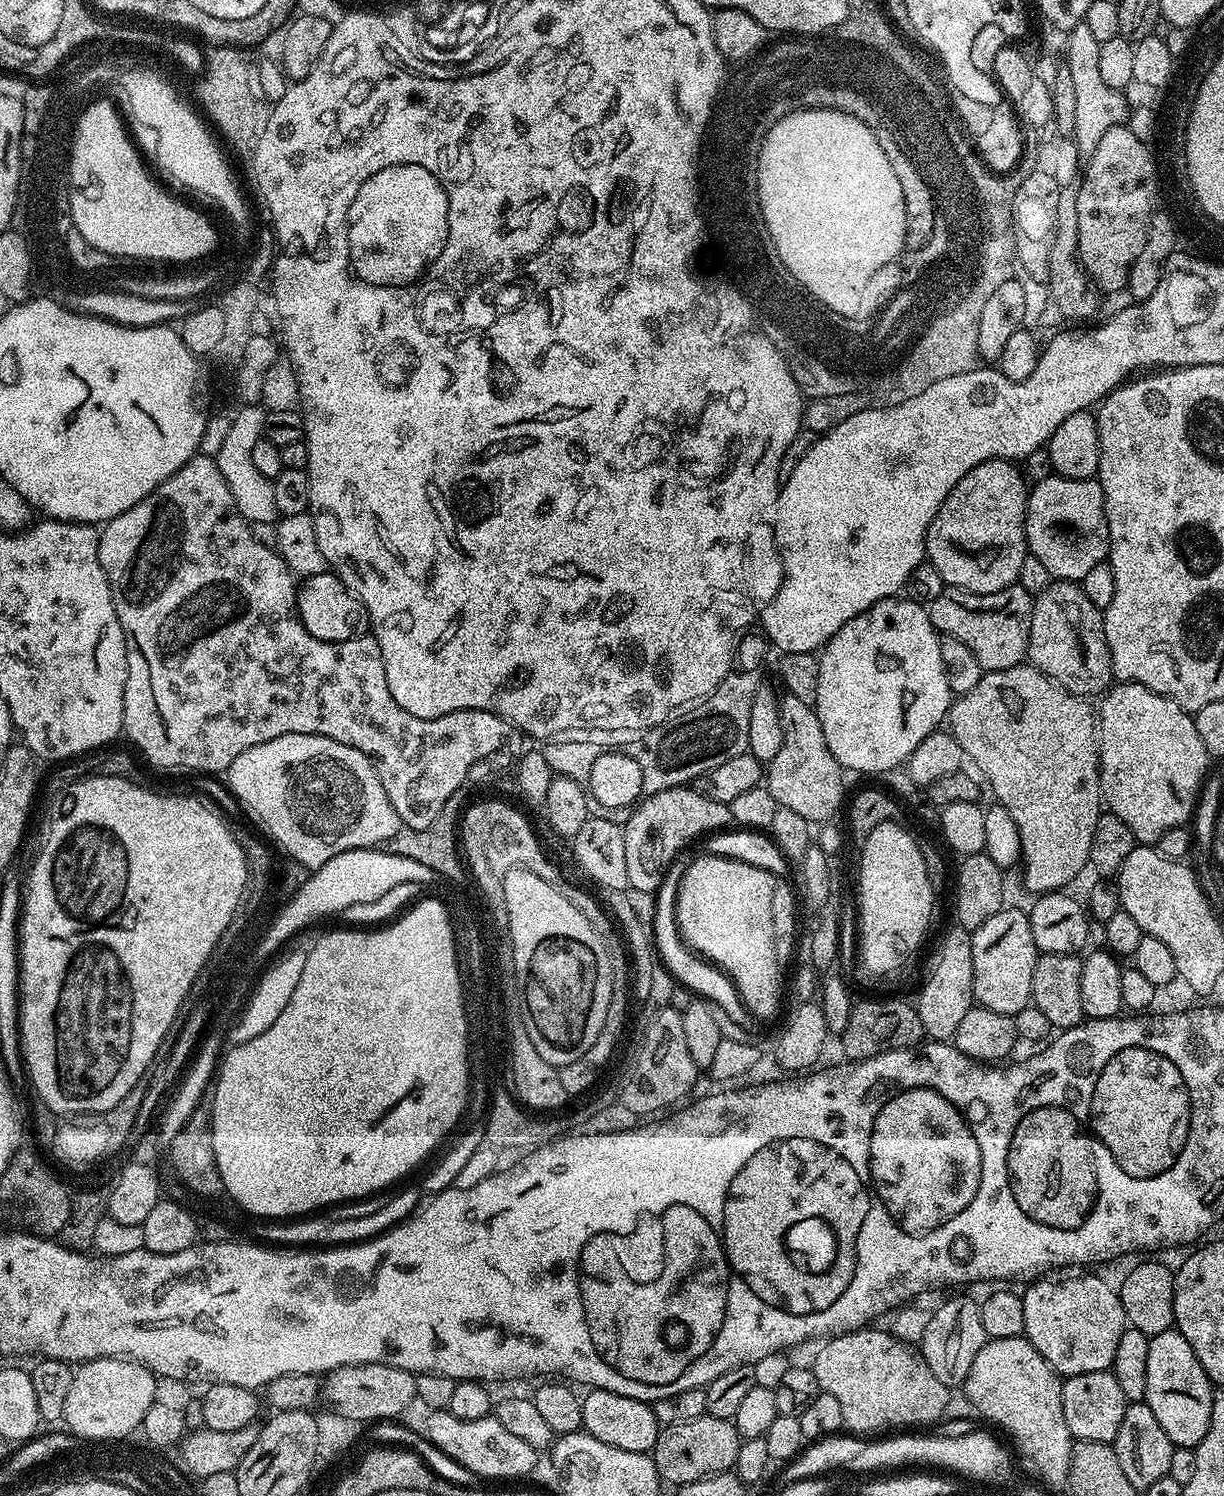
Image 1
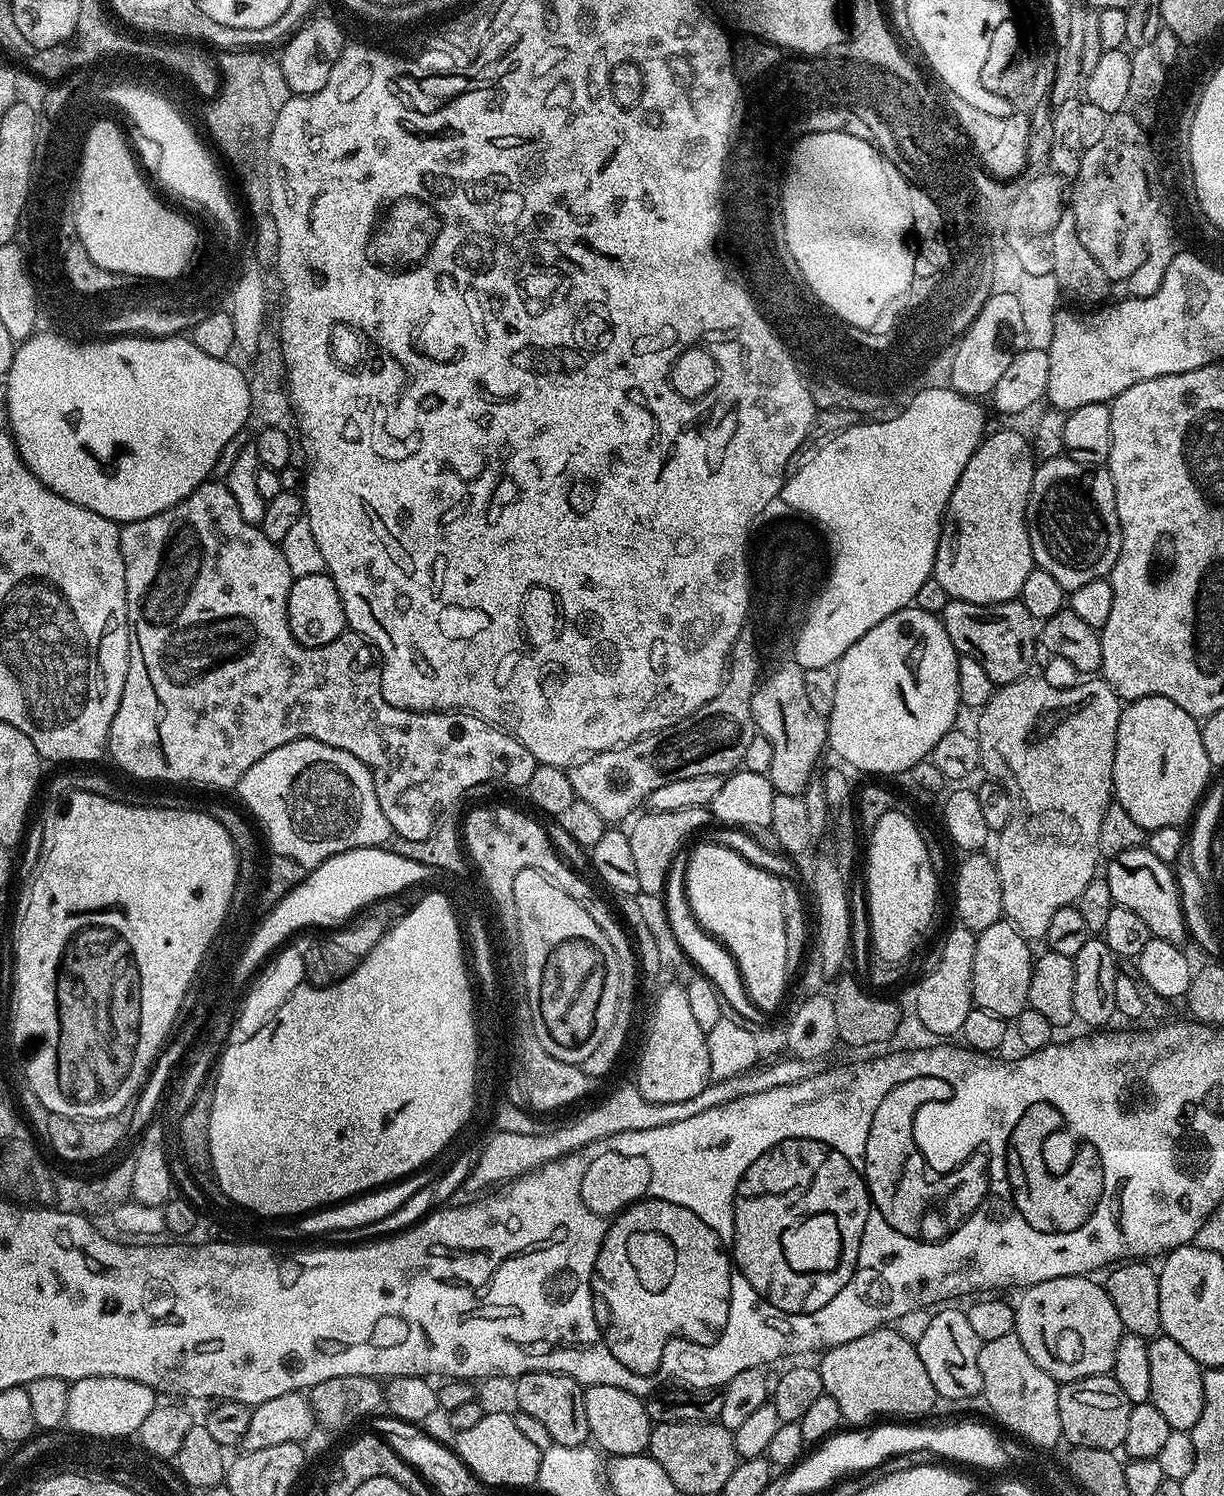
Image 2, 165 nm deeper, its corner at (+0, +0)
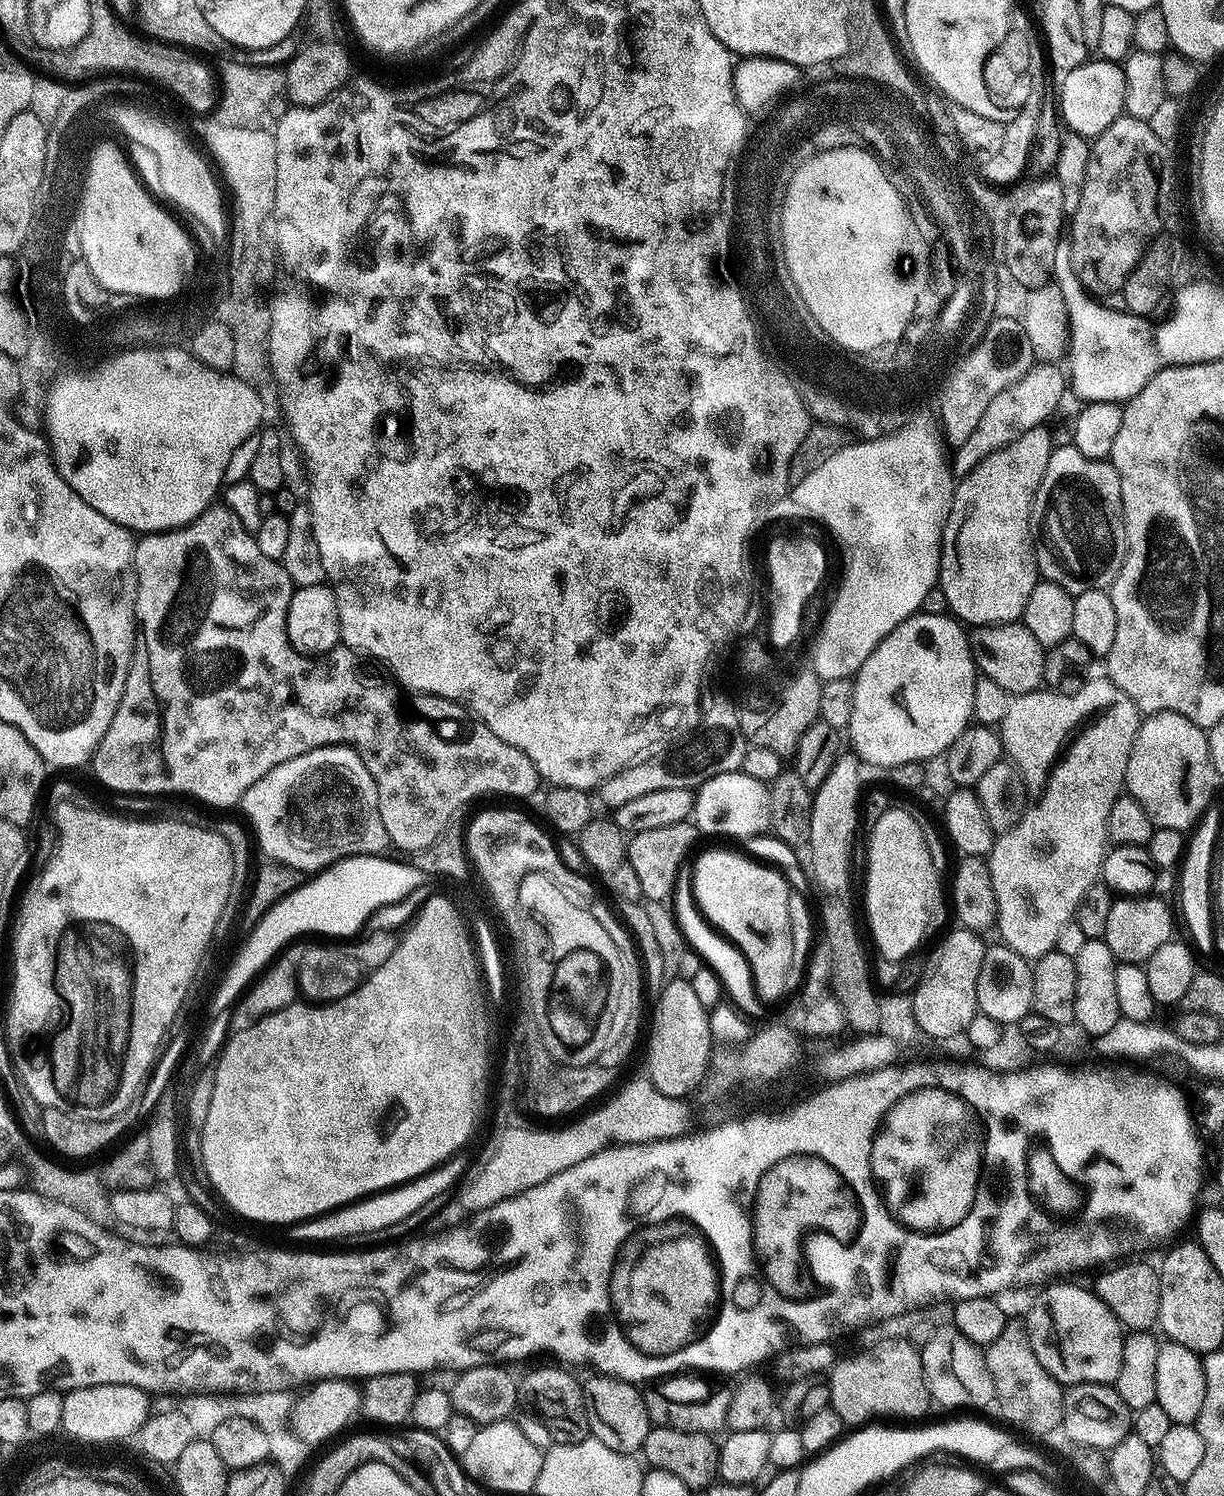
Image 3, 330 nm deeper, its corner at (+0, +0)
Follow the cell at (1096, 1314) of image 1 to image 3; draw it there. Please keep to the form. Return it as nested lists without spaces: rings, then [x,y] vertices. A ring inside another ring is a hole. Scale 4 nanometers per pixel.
[[[1072,1282],[1049,1283],[1043,1289],[1045,1292],[1033,1302],[1032,1309],[1026,1315],[1030,1346],[1034,1346],[1038,1362],[1042,1362],[1042,1366],[1061,1386],[1115,1385],[1118,1370],[1122,1370],[1126,1329],[1091,1287],[1079,1288],[1068,1283]]]

